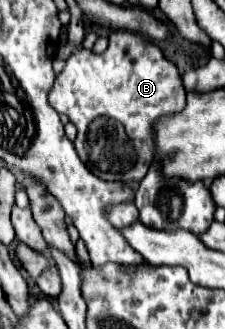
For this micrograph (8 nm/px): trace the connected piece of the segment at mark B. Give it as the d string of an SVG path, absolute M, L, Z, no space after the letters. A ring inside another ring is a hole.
M116 30L110 34L106 52L94 54L92 50L82 48L68 58L64 70L52 84L48 102L58 114L66 114L68 120L76 126L78 136L74 140L74 146L80 160L92 174L102 180L114 182L140 182L154 160L154 120L162 114L182 110L186 106L186 92L178 68L164 58L162 50L148 36L128 30Z

